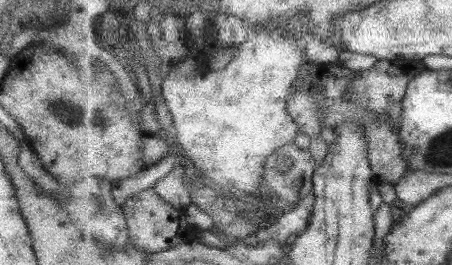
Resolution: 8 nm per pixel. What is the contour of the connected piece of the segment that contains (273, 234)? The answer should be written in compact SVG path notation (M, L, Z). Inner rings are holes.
M300 205L292 212L276 215L270 225L264 227L262 232L258 232L260 243L277 240L286 246L290 237L298 237L308 229L313 212L314 209L310 211L310 209Z

